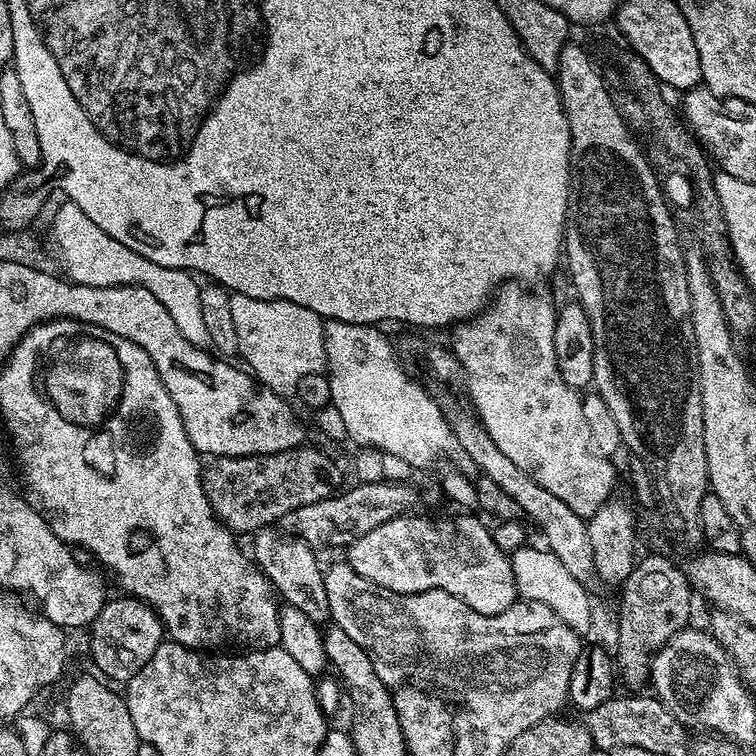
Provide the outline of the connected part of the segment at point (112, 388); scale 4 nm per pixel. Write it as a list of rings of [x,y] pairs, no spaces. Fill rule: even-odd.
[[[72,320],[72,326],[72,332],[54,336],[54,340],[48,342],[50,350],[40,354],[42,360],[34,374],[34,382],[38,382],[40,406],[46,406],[46,412],[54,412],[56,400],[68,418],[78,422],[96,422],[110,410],[120,392],[126,352],[120,352],[114,342],[106,338],[110,330],[83,324],[81,320]]]

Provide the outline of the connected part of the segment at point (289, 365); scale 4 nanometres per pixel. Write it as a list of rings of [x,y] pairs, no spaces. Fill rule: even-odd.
[[[234,292],[230,295],[230,315],[234,318],[234,330],[238,330],[239,355],[244,356],[243,363],[267,388],[295,389],[306,374],[325,371],[325,321],[314,310],[306,310],[306,306],[294,302],[259,300]]]

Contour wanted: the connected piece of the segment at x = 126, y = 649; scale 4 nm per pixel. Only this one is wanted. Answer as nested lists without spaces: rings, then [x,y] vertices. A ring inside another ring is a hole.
[[[109,599],[90,625],[92,660],[96,663],[97,670],[101,672],[96,671],[101,677],[109,681],[127,682],[138,674],[138,670],[142,670],[142,666],[146,666],[148,660],[152,659],[158,646],[165,639],[166,633],[155,610],[149,608],[143,600],[120,599],[124,600]]]

